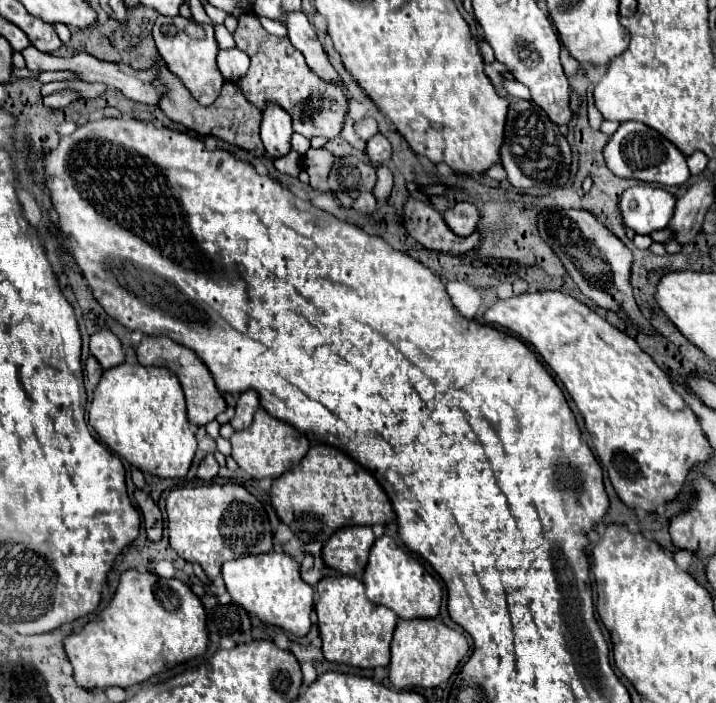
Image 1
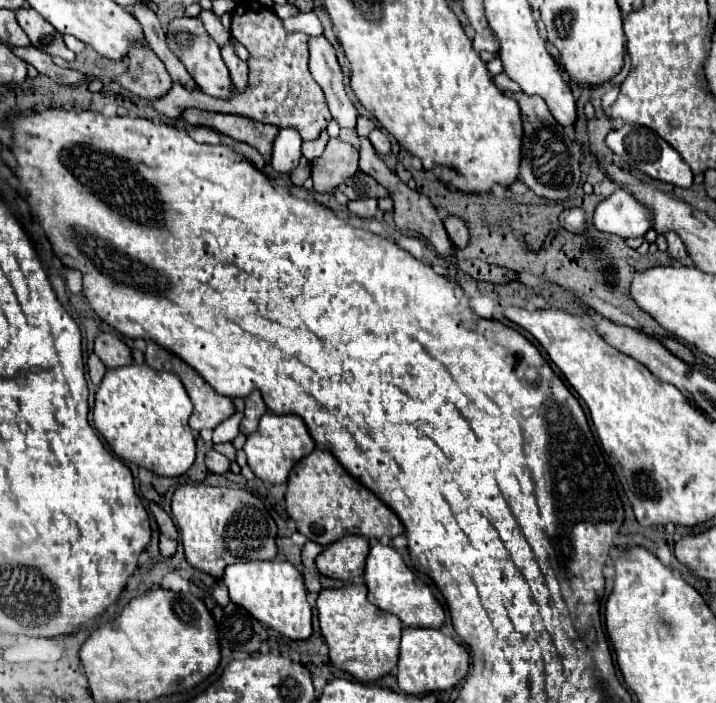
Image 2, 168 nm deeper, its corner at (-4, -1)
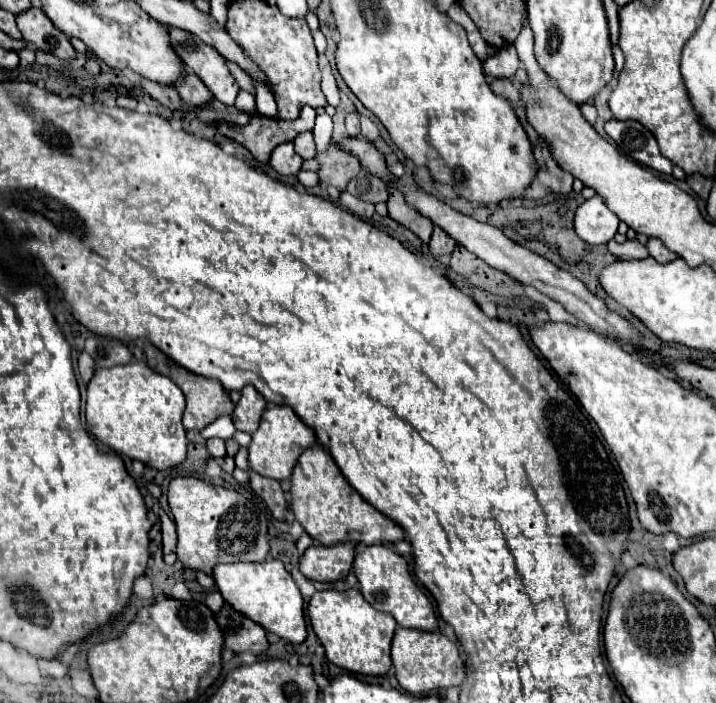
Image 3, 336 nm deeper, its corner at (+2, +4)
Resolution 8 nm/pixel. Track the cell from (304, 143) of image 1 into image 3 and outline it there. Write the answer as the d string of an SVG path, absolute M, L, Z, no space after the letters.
M305 131L305 133L299 133L295 139L293 139L293 145L295 145L295 151L303 157L303 159L311 159L315 157L315 139L313 139L313 133L311 131Z

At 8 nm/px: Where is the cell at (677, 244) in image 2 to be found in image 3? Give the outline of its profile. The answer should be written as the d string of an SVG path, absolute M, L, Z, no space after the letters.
M649 239L647 249L649 249L649 255L653 259L657 259L659 263L669 263L669 261L675 261L677 259L677 253L669 251L661 239Z

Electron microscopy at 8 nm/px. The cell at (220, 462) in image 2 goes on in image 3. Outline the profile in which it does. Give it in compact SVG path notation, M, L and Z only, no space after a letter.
M209 439L207 441L207 451L211 457L225 457L225 441L223 439Z

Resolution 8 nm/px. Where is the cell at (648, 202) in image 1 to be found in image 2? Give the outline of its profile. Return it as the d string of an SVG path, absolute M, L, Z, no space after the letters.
M617 188L595 208L593 226L599 232L615 234L621 238L637 238L651 228L651 220L645 206L641 206L623 188Z

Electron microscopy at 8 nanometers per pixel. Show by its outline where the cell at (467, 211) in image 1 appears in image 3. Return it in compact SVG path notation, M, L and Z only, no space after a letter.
M435 227L431 241L429 241L429 249L433 255L451 255L453 249L457 247L457 241L453 237L449 237L443 229Z

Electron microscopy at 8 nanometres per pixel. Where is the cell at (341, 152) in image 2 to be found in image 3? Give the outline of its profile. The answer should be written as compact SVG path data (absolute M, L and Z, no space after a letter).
M333 139L329 143L329 149L323 153L317 153L315 157L319 161L319 183L321 185L333 185L337 189L345 189L347 181L355 177L361 169L359 159L353 153L347 153L341 149Z

